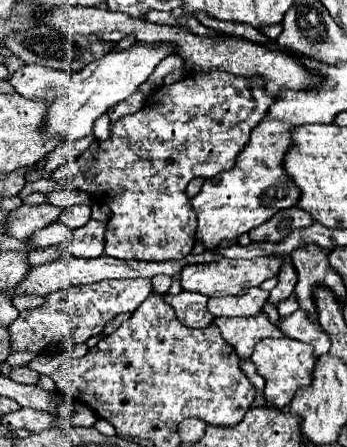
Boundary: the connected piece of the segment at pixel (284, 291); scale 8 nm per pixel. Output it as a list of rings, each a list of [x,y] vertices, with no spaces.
[[[286,256],[286,258],[284,258],[284,264],[282,264],[282,268],[280,268],[280,274],[278,274],[278,284],[276,284],[276,288],[270,292],[268,304],[278,306],[280,302],[284,302],[284,300],[292,294],[294,286],[296,286],[296,270],[294,270],[294,266],[292,266],[292,260]]]

